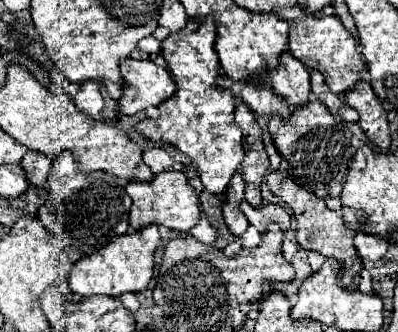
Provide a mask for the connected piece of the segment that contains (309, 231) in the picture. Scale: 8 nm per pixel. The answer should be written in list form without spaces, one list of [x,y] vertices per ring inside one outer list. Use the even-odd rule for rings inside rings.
[[[277,170],[277,172],[273,172],[273,174],[267,176],[267,182],[269,182],[269,184],[277,184],[277,186],[269,186],[269,188],[271,188],[271,190],[289,206],[289,210],[293,212],[293,218],[295,218],[295,222],[297,222],[295,238],[297,238],[299,246],[305,248],[305,250],[317,250],[317,252],[323,254],[323,256],[333,256],[333,258],[337,258],[344,272],[347,272],[345,274],[352,276],[359,275],[362,270],[362,263],[357,254],[357,250],[355,250],[355,246],[353,246],[355,232],[345,226],[343,218],[341,218],[337,212],[333,212],[333,210],[329,210],[329,208],[325,206],[325,200],[323,200],[323,198],[315,196],[315,192],[305,190],[305,188],[299,186],[297,182],[291,182],[291,178],[281,178],[281,176],[283,176],[281,170]]]

